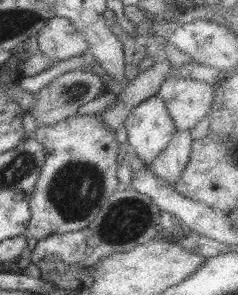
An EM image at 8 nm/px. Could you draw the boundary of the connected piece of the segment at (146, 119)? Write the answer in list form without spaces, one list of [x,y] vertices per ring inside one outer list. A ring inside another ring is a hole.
[[[157,95],[135,105],[126,114],[124,128],[126,143],[147,166],[176,132],[163,100]]]

